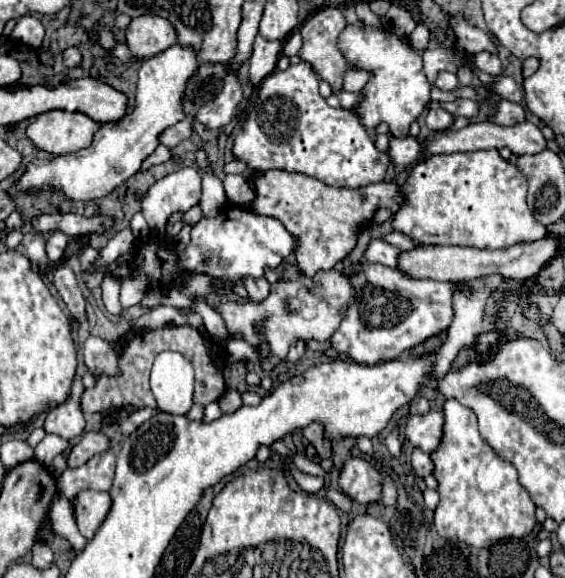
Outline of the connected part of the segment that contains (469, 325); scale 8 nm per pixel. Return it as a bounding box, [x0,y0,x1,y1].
[433,274,503,380]

